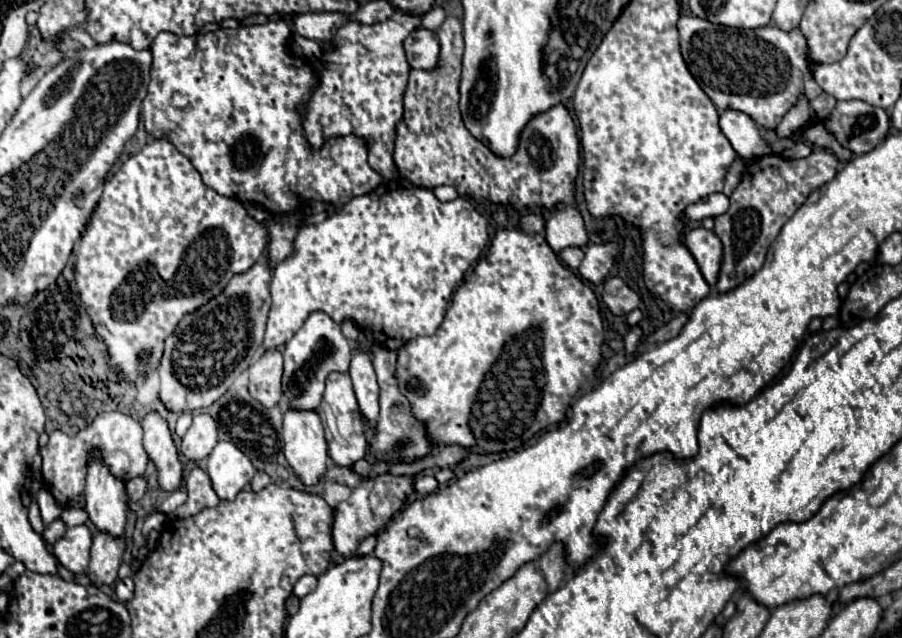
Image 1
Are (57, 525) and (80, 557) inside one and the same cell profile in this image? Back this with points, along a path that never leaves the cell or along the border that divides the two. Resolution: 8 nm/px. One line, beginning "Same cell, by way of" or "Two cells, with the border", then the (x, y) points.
Two cells, with the border (51, 547), (60, 538), (62, 538), (62, 536), (64, 536), (67, 527)

